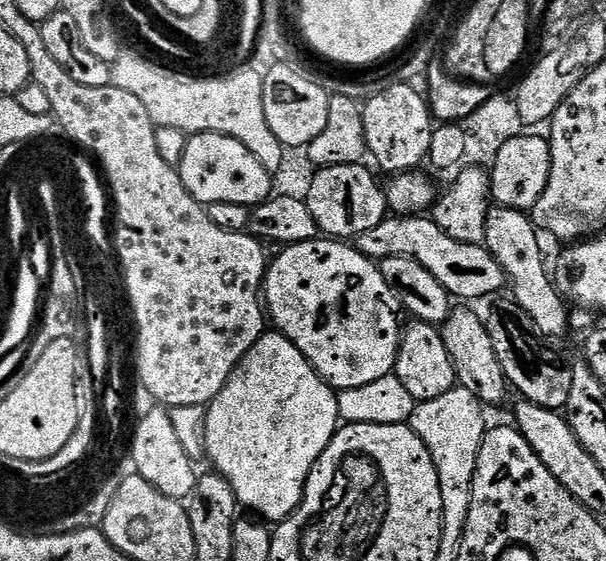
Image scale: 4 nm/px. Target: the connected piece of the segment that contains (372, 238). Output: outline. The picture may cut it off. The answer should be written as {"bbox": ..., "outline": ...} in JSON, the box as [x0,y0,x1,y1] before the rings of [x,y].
{"bbox":[355,216,507,303],"outline":[[[390,216],[381,221],[379,227],[367,231],[361,237],[356,238],[355,248],[362,255],[370,259],[383,257],[411,257],[447,290],[450,298],[462,297],[462,302],[473,303],[476,297],[485,297],[496,289],[506,288],[507,278],[501,265],[493,258],[488,249],[479,245],[459,243],[446,235],[439,226],[428,216],[399,217]]]}

